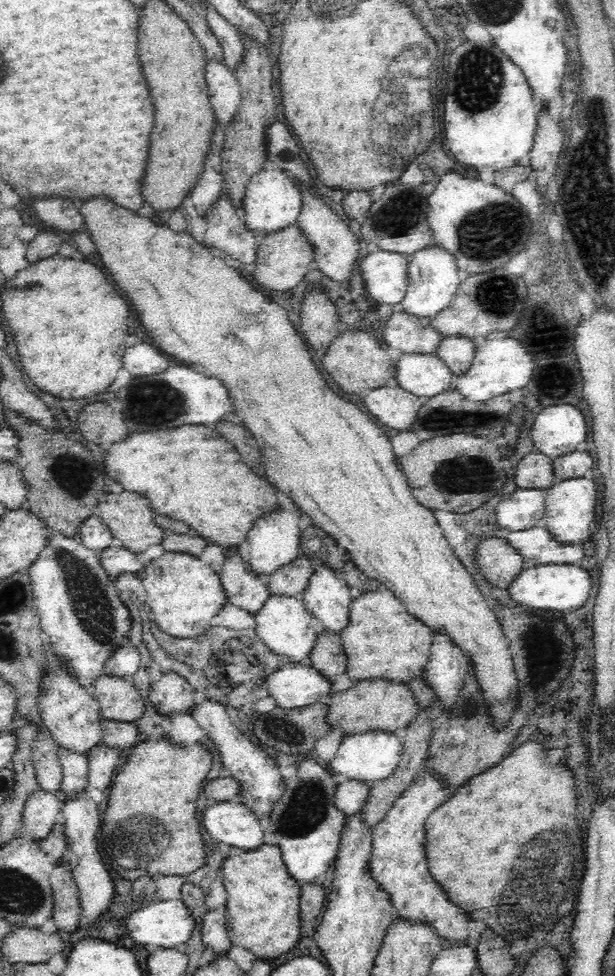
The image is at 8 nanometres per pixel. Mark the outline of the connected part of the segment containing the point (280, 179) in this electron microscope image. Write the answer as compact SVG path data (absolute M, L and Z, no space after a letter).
M281 168L259 170L248 181L241 215L250 230L270 233L297 222L302 207L303 193L294 177Z

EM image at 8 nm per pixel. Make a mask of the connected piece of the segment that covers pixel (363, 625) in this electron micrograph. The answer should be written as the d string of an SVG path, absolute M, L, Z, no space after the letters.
M352 560L344 562L339 574L352 588L362 592L352 600L348 624L339 633L346 653L346 673L351 680L390 678L404 682L425 672L434 638L432 628L408 613L390 589L368 578Z

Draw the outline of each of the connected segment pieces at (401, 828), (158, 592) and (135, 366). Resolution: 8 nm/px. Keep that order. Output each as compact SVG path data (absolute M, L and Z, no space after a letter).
M423 769L398 796L385 818L374 825L374 848L369 864L372 877L388 892L397 916L429 922L440 934L441 940L464 943L469 940L469 913L452 902L445 888L432 877L426 849L426 822L436 807L452 798L453 791L447 780L435 770Z
M168 552L161 554L158 558L153 559L150 561L147 566L144 567L144 570L140 574L141 576L141 583L143 584L143 587L146 590L146 606L148 609L150 609L152 612L154 612L154 620L153 620L153 626L155 628L158 628L162 632L165 632L166 634L171 634L172 636L178 636L180 638L196 638L199 637L200 634L204 634L206 630L210 628L210 618L213 616L216 616L216 614L220 613L220 610L224 608L224 605L227 602L227 596L223 587L223 584L221 583L220 575L213 569L210 568L210 565L207 562L202 562L199 557L196 557L193 554L186 554L186 553L180 553L180 552Z
M142 340L136 346L127 347L123 357L123 368L131 377L156 375L170 366L167 354L160 352L154 343Z

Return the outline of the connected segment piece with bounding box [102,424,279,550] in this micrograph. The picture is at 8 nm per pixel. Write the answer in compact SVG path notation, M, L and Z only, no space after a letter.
M203 424L132 432L126 438L114 442L110 450L106 450L102 469L107 474L108 482L120 483L123 490L146 496L157 514L186 522L202 538L218 542L227 550L244 548L246 534L252 528L254 520L268 510L276 510L279 504L274 486L266 478L256 475L252 468L244 463L231 442L220 436L213 427Z

